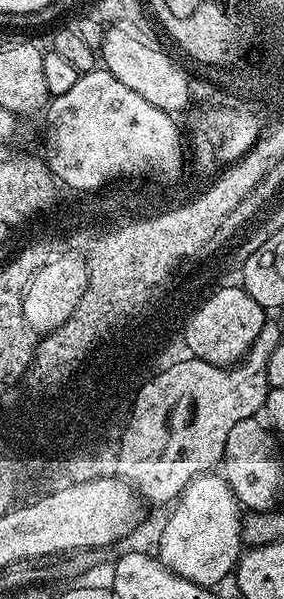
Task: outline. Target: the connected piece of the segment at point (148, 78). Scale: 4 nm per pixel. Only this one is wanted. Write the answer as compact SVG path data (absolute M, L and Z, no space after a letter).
M108 28L104 30L99 61L111 75L115 75L115 79L119 79L119 83L131 87L131 91L143 95L147 103L155 103L155 107L159 107L167 114L177 115L177 112L188 103L189 93L191 97L190 78L184 78L181 73L177 73L177 70L173 69L160 53L145 48L143 43L135 43L133 37L126 36L125 30Z

